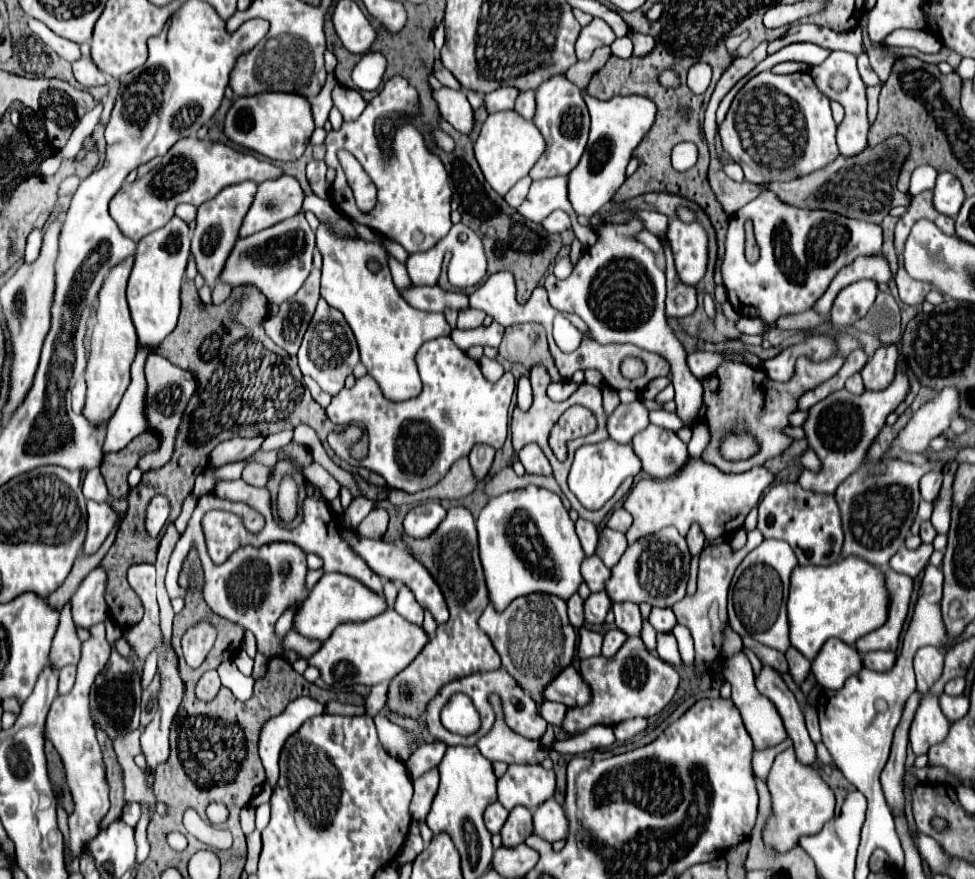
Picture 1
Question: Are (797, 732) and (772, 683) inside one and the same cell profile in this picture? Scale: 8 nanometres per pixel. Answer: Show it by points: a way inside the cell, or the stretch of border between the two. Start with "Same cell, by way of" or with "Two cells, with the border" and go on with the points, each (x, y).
Same cell, by way of (784, 709)

